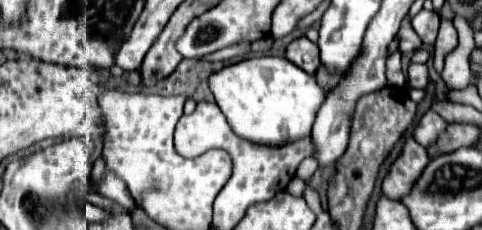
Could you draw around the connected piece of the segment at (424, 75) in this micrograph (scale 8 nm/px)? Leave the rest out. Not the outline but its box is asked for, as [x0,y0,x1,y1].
[409,64,429,88]

